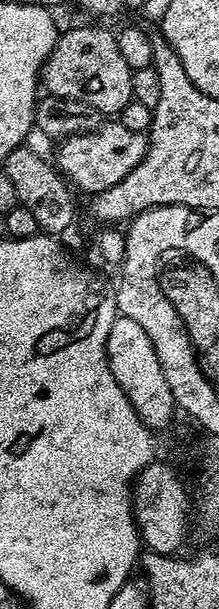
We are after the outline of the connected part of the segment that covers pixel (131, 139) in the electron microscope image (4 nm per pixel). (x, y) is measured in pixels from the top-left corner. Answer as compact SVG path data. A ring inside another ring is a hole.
M118 119L105 120L96 129L92 129L89 133L76 133L72 137L65 137L59 142L60 150L54 156L54 164L61 174L66 178L69 186L81 189L87 195L95 195L101 193L103 189L114 187L114 183L122 183L122 179L126 175L130 175L130 171L134 171L134 167L138 167L140 160L146 155L148 150L148 139L145 134L135 133L125 127Z

